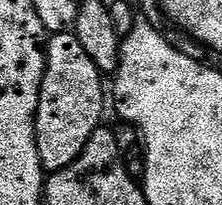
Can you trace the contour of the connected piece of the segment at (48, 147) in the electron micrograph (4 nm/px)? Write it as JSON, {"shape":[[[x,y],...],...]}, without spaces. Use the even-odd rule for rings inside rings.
{"shape":[[[74,31],[54,34],[46,42],[47,66],[39,92],[39,106],[35,116],[35,142],[39,158],[48,174],[69,167],[81,155],[85,143],[100,128],[103,117],[104,74],[89,59],[81,39]]]}

